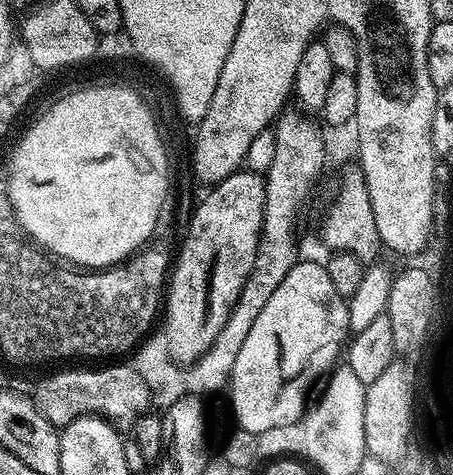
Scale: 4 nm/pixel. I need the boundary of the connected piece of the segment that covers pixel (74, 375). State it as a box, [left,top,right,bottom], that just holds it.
[35,362,153,431]

